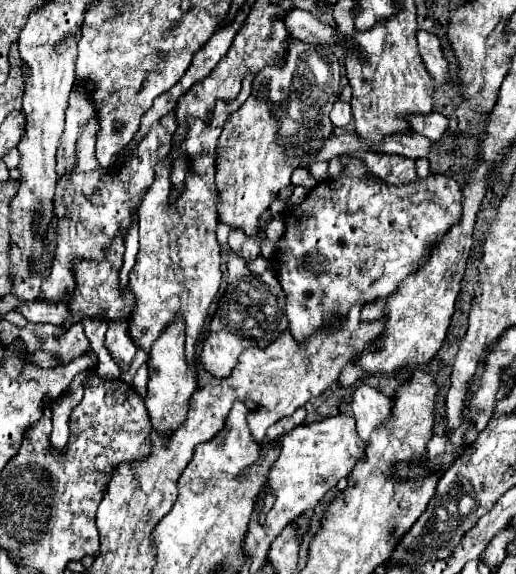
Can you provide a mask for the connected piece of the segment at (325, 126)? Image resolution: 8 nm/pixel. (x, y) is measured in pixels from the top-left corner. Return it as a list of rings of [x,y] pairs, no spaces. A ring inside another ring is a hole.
[[[294,39],[294,43],[286,49],[286,61],[280,67],[266,67],[258,77],[252,81],[252,95],[246,103],[230,115],[226,121],[224,131],[220,135],[220,149],[218,149],[218,165],[216,165],[216,181],[220,191],[218,213],[220,222],[232,226],[232,229],[244,231],[248,237],[258,233],[260,215],[270,209],[270,205],[278,199],[280,189],[288,187],[292,181],[292,173],[302,165],[304,157],[316,155],[324,139],[328,139],[334,131],[330,121],[332,105],[340,97],[340,63],[336,53],[326,53],[326,47],[310,45],[304,41]]]

